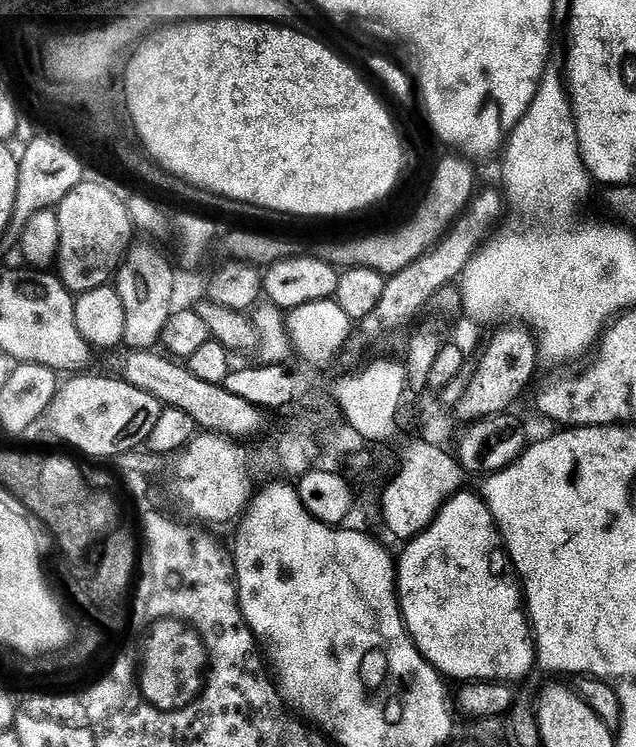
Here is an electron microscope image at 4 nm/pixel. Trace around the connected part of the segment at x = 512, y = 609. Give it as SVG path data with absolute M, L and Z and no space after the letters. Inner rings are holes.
M466 491L456 492L440 509L429 527L403 545L404 553L398 556L396 568L396 591L400 601L400 615L403 616L404 626L412 637L412 643L420 651L420 655L445 677L453 676L454 679L460 680L459 682L513 682L512 680L520 680L523 676L530 675L532 667L535 669L538 664L534 636L530 631L530 621L526 611L526 600L522 595L522 588L517 577L510 571L508 553L500 538L500 529L496 527L496 521L492 519L491 510L477 493L475 496L474 493Z

